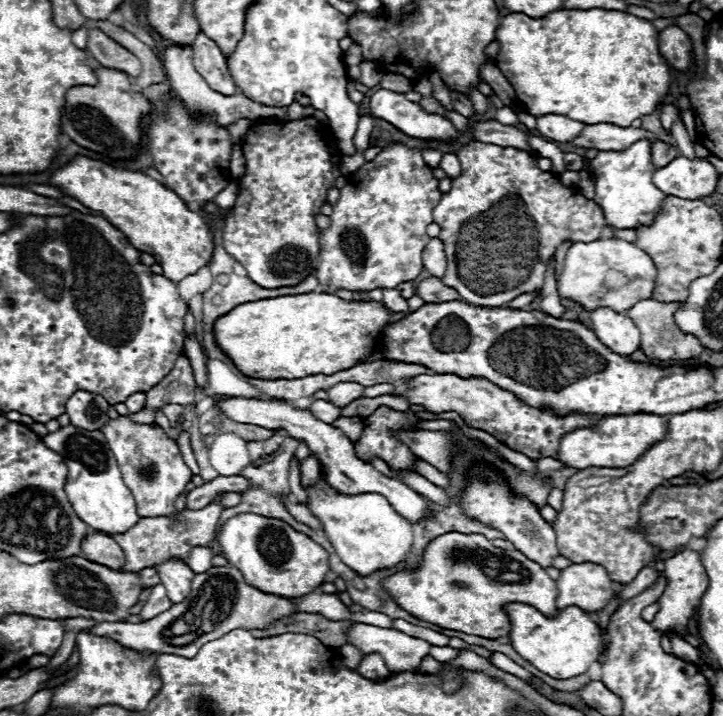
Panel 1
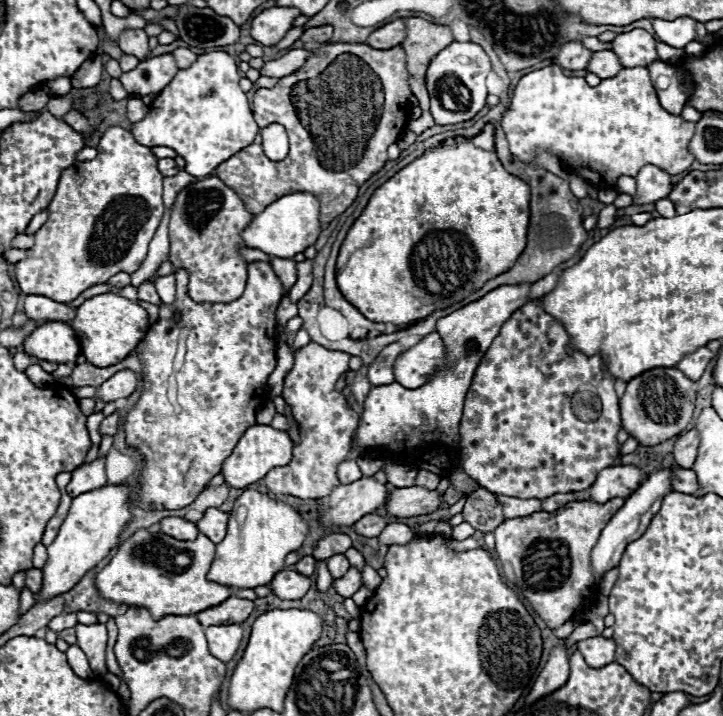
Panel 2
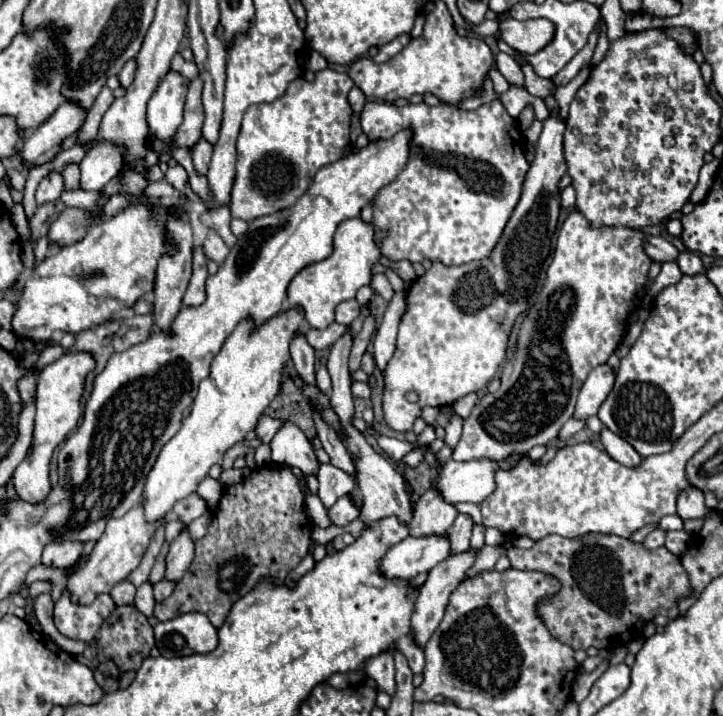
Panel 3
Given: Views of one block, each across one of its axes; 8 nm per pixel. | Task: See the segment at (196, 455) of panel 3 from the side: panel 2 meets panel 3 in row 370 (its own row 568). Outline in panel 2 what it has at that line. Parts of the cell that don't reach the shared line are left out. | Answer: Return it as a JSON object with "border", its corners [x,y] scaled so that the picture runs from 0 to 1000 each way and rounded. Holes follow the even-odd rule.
{"border":[[[340,684],[318,715],[313,751],[299,760],[288,810],[310,816],[321,824],[368,818],[376,813],[382,799],[393,796],[393,779],[418,763],[423,746],[426,732],[404,707],[376,698],[371,690]]]}

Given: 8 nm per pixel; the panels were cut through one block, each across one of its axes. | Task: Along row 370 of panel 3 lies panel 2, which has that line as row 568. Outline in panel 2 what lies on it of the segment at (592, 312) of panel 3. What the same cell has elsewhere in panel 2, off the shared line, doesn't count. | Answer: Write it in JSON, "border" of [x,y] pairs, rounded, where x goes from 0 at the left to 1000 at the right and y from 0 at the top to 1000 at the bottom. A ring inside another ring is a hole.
{"border":[[[846,696],[838,704],[816,698],[788,701],[783,709],[769,715],[739,715],[725,723],[697,726],[683,740],[686,771],[697,799],[761,877],[772,877],[786,869],[797,852],[816,849],[822,838],[816,771],[827,757],[833,737],[863,707],[863,701],[863,696]]]}

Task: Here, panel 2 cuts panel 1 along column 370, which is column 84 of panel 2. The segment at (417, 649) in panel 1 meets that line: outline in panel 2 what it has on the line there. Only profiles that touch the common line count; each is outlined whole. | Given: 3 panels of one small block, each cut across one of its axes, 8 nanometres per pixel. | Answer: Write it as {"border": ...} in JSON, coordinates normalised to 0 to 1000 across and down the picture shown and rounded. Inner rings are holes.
{"border":[[[105,872],[105,888],[108,888],[108,902],[119,911],[124,933],[133,941],[147,941],[147,894],[149,883],[144,872]]]}

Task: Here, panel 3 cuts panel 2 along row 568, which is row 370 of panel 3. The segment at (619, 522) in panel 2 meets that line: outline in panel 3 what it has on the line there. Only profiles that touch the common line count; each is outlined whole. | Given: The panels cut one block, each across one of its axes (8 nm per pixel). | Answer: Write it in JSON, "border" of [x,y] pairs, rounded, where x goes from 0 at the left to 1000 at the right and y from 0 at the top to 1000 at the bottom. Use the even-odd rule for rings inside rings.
{"border":[[[841,508],[822,514],[802,542],[799,561],[794,570],[794,584],[811,587],[811,584],[822,581],[827,575],[830,564],[838,559],[841,547],[846,545],[846,536],[849,536],[849,520],[844,517]]]}

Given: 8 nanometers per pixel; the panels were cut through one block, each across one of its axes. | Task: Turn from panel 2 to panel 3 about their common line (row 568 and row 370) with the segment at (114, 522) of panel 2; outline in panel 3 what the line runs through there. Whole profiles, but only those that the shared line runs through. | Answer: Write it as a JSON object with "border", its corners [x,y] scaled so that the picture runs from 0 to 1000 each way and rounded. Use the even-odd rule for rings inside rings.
{"border":[[[105,492],[105,494],[89,494],[77,506],[66,508],[55,525],[50,539],[50,584],[47,584],[47,609],[39,628],[39,637],[28,645],[28,651],[17,662],[17,676],[22,690],[30,698],[39,698],[50,704],[50,698],[61,698],[69,687],[69,668],[66,668],[66,648],[72,640],[75,626],[94,609],[97,601],[108,592],[108,584],[113,578],[111,570],[111,553],[116,545],[116,528],[130,514],[127,497],[122,492]]]}

